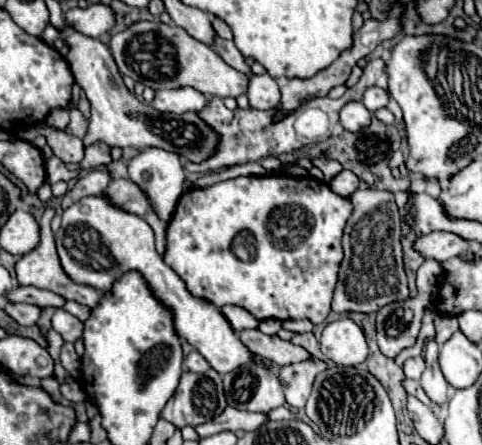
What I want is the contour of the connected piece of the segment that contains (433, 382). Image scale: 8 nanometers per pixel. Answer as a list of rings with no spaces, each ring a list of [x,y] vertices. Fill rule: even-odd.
[[[430,337],[426,343],[426,371],[422,373],[420,385],[426,395],[438,405],[444,405],[448,401],[448,381],[438,367],[438,343],[434,337]]]

